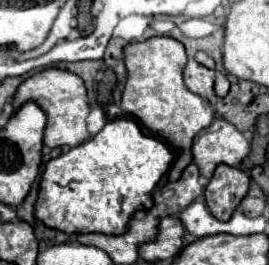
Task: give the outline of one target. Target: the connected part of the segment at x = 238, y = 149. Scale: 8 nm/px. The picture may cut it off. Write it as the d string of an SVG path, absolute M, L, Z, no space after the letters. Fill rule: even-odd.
M215 118L211 126L203 128L193 140L193 162L201 176L211 178L217 164L239 166L249 154L251 146L245 136L227 120Z

